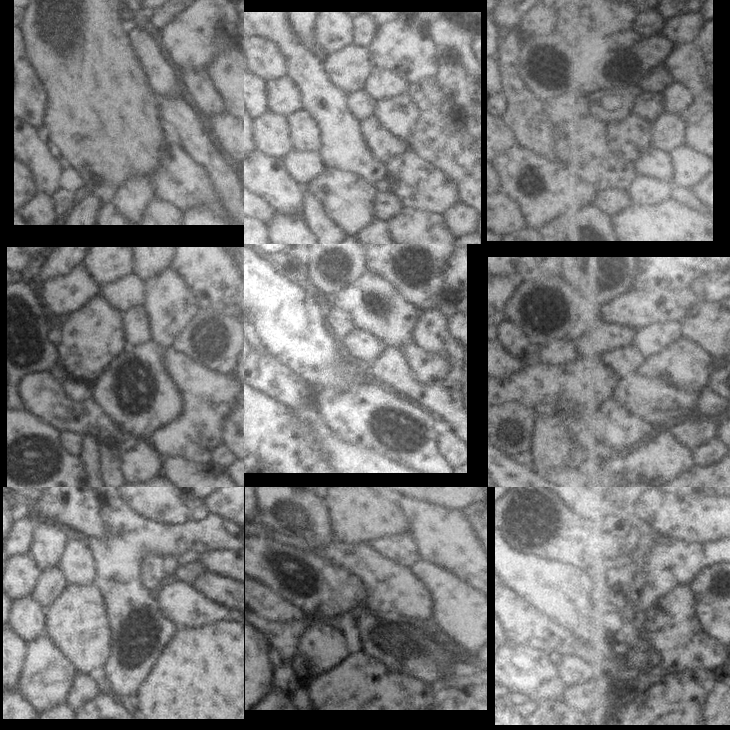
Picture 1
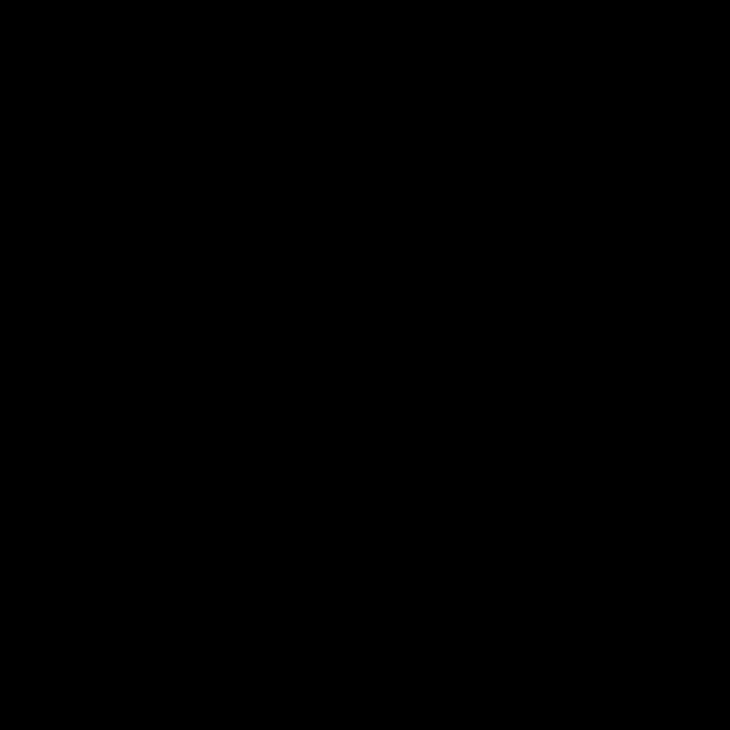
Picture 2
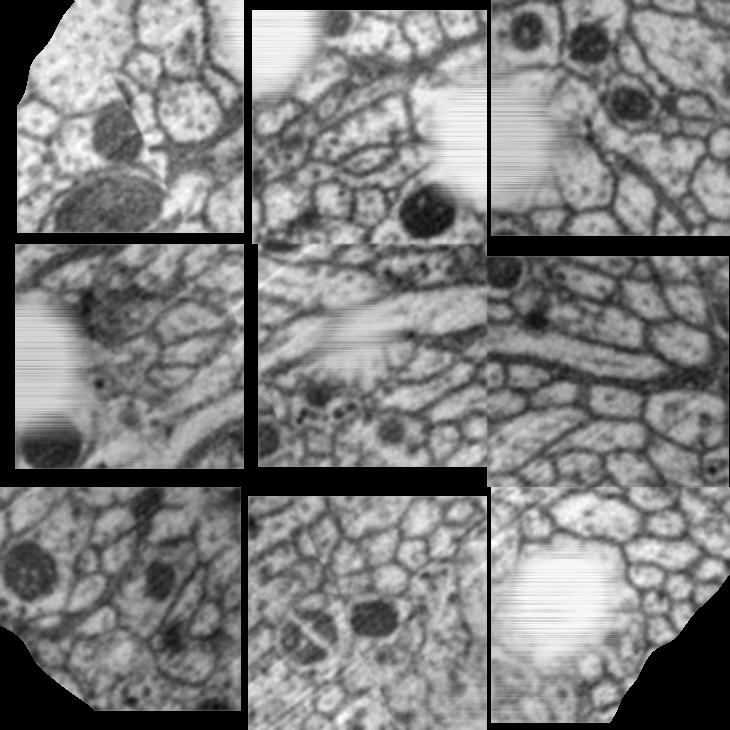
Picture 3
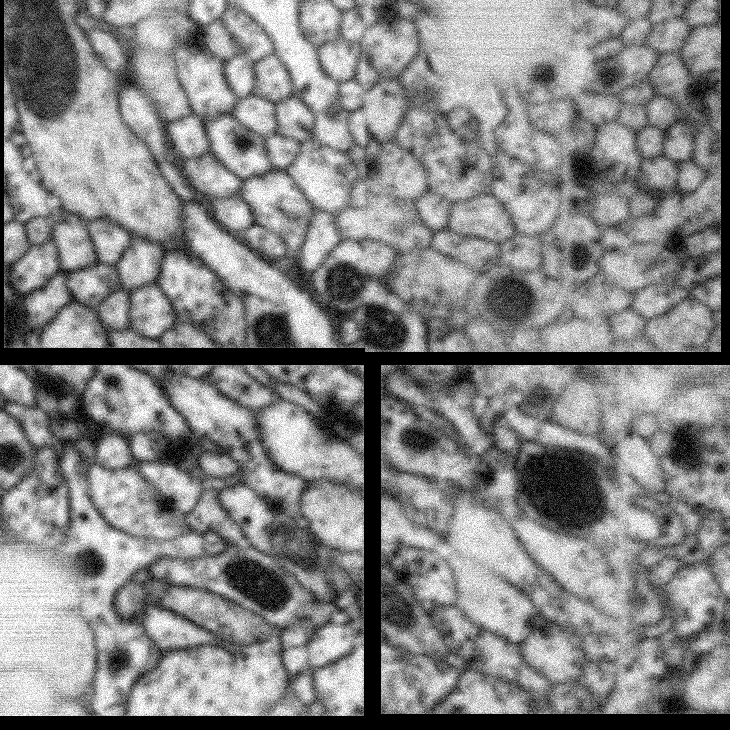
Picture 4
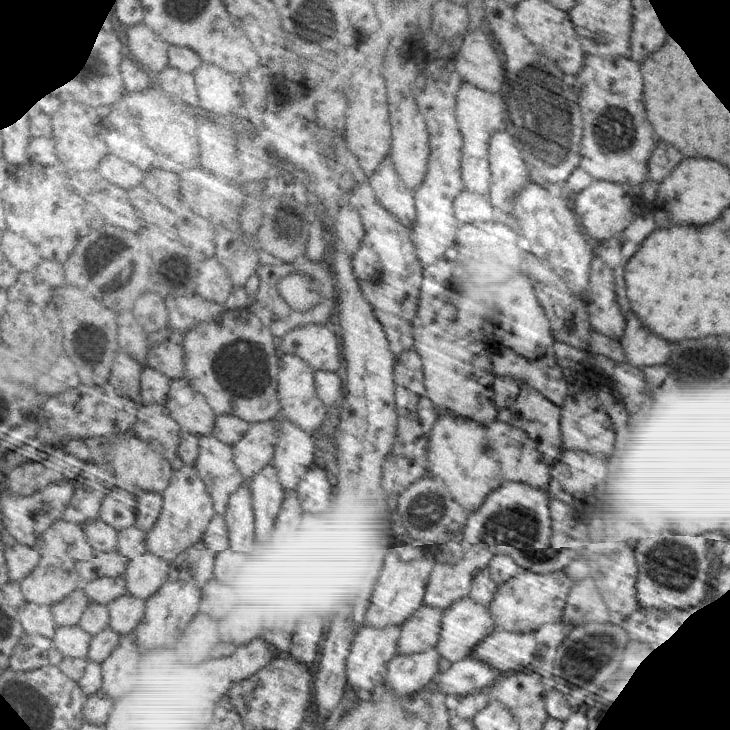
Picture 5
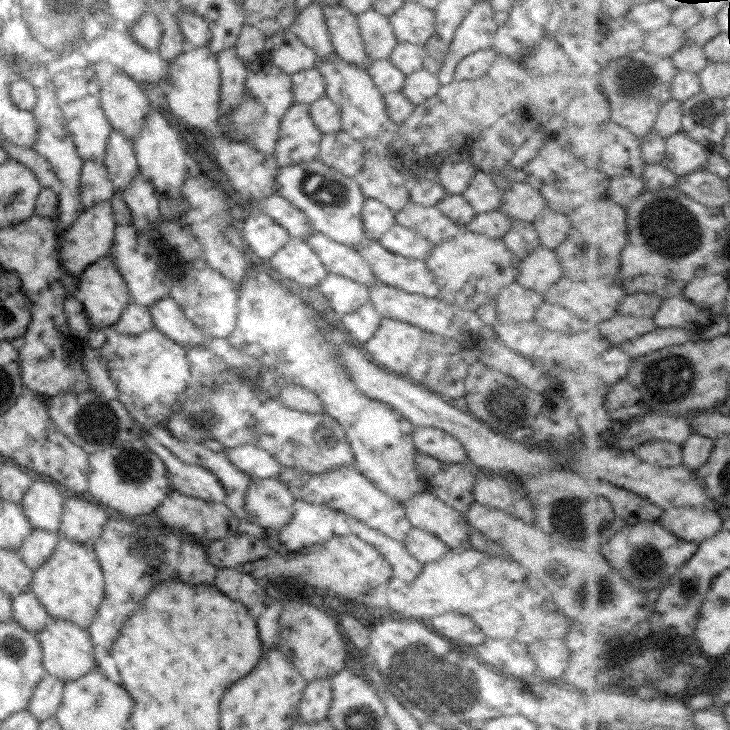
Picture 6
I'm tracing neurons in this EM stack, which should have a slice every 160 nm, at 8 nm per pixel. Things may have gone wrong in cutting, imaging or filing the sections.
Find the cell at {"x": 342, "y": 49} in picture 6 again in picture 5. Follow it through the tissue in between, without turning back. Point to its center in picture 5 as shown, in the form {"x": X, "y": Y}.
{"x": 121, "y": 677}

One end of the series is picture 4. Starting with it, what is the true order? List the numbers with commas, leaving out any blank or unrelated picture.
4, 1, 5, 3, 6

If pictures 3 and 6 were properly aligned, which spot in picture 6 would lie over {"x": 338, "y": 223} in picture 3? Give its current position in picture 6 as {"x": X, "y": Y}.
{"x": 281, "y": 477}

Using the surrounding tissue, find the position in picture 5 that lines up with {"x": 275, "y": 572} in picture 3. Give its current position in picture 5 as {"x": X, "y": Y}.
{"x": 180, "y": 239}

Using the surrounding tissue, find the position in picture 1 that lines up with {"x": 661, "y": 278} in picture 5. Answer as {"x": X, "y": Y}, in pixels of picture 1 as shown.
{"x": 228, "y": 648}

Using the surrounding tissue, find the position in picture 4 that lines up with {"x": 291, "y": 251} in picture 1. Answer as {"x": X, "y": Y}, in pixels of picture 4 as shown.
{"x": 300, "y": 262}

